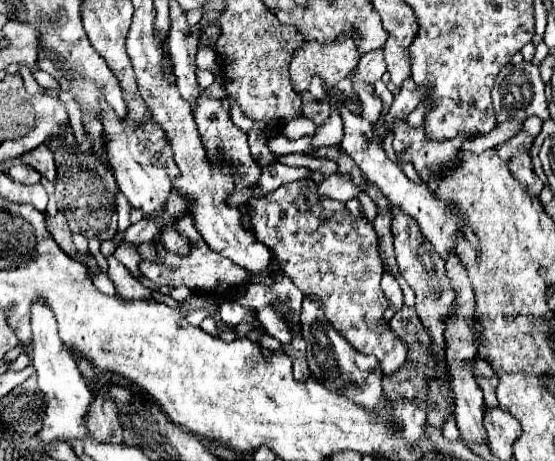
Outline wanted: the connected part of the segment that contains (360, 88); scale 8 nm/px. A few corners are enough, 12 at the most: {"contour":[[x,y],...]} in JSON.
{"contour":[[355,82],[361,116],[375,126],[383,112],[373,86]]}

